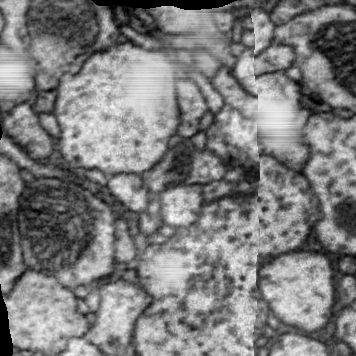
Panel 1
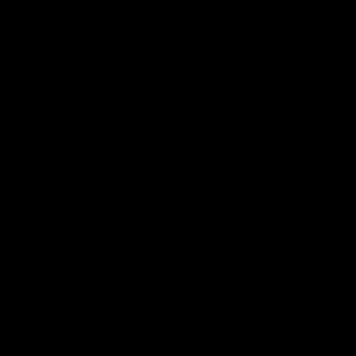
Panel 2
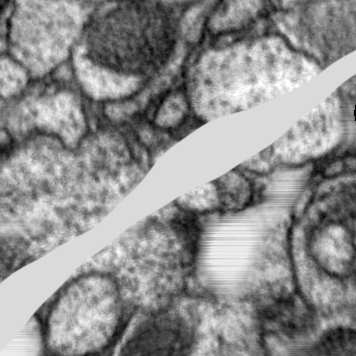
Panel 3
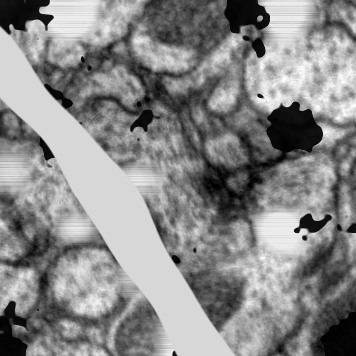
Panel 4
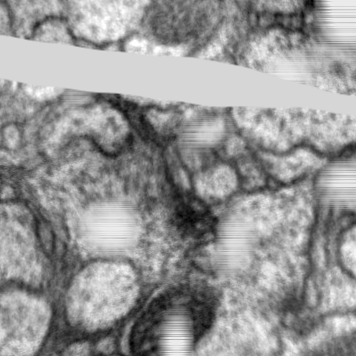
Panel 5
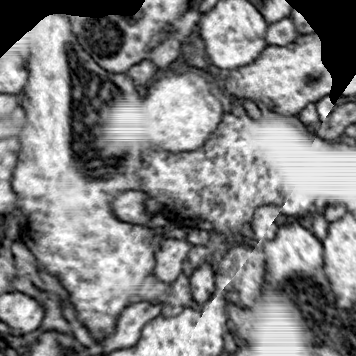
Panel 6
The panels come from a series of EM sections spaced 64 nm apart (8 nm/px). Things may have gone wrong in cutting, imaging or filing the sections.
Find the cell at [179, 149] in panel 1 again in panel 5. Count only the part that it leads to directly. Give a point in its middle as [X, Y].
[254, 178]

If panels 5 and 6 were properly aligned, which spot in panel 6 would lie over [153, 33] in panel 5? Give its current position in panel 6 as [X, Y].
[311, 276]

